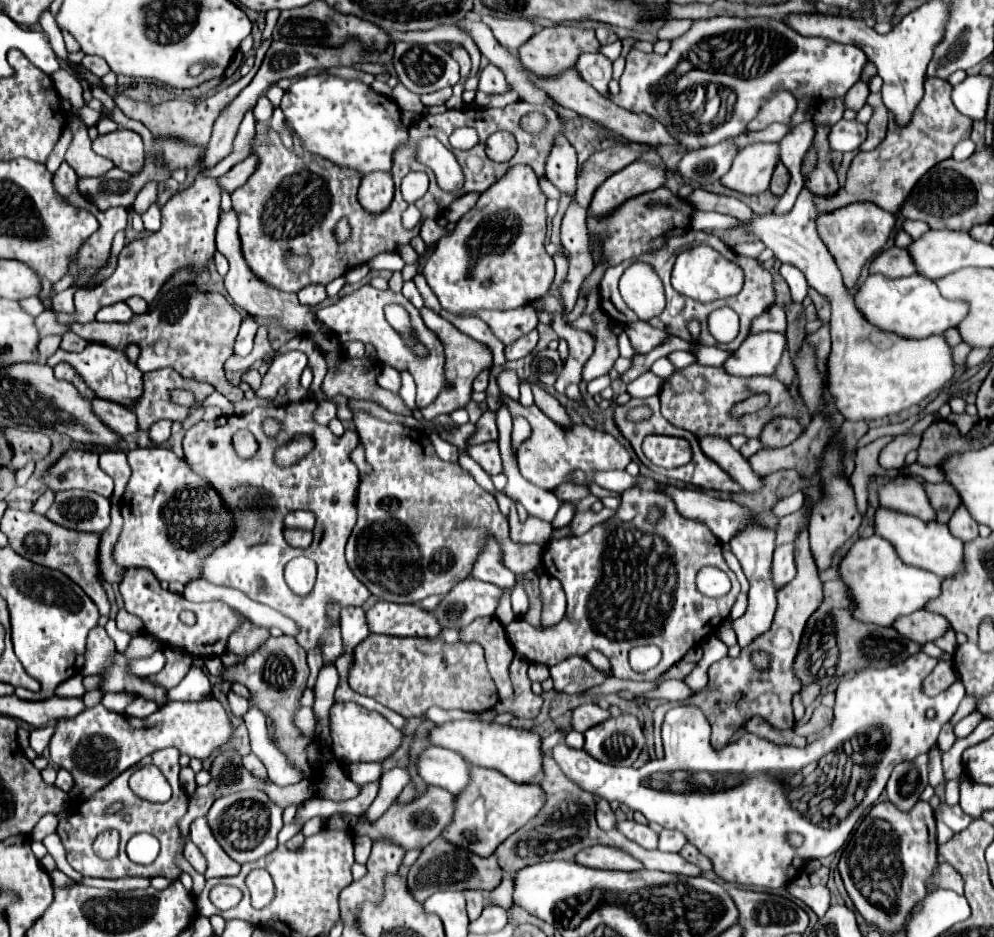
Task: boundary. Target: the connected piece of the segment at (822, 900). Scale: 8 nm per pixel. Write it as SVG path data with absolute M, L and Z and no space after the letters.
M787 886L789 894L795 894L795 898L803 900L809 904L809 908L817 914L823 916L829 908L829 890L825 886L809 886L809 888L799 888L799 886Z

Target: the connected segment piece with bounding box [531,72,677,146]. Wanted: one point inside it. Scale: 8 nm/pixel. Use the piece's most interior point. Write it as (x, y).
(570, 91)

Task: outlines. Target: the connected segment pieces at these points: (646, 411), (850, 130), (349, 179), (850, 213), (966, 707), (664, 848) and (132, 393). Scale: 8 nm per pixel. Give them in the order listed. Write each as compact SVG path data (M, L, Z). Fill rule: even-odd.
M637 406L637 408L631 408L627 412L627 420L629 422L643 422L651 416L651 408L649 406Z
M839 120L835 126L831 126L829 132L829 146L837 152L851 152L857 150L863 140L867 138L867 126L857 120Z
M273 132L273 144L269 148L261 144L261 148L257 148L257 156L261 160L261 166L257 168L257 172L251 176L247 184L243 184L231 194L231 200L239 216L241 252L245 256L249 270L261 282L283 292L299 292L309 284L329 284L331 280L343 276L349 268L361 266L385 250L393 250L395 244L409 244L409 240L417 236L417 228L413 230L403 228L401 214L407 208L407 202L399 192L399 184L401 178L411 170L421 170L421 172L425 170L425 174L429 176L427 194L415 202L423 218L439 218L441 212L455 198L451 192L441 190L435 182L435 174L427 172L427 168L419 164L419 160L415 158L415 146L409 148L405 146L395 152L395 164L393 164L395 198L385 212L375 216L359 208L357 188L361 182L361 174L353 170L337 168L335 164L329 164L327 160L321 160L319 156L305 152L299 146L297 138L293 152L287 152L279 136ZM341 218L347 218L353 228L353 234L345 244L337 244L331 234L333 226ZM287 250L309 254L313 258L311 270L303 274L289 272L283 262Z
M869 202L849 204L845 208L821 214L817 218L819 236L825 242L825 246L829 248L831 256L835 258L835 262L841 270L841 276L843 276L843 284L847 288L853 288L857 284L861 268L867 262L871 262L873 256L885 246L887 238L893 234L893 228L895 228L893 214L889 214L875 204L869 204Z
M967 694L965 698L963 698L963 702L961 702L961 706L959 706L959 710L955 712L955 716L951 718L951 724L955 726L961 718L965 718L967 714L971 714L973 710L975 710L975 704L977 704L977 700L971 696L971 694Z
M661 830L659 832L659 844L657 848L661 852L679 852L679 848L687 844L685 836L681 836L681 832L673 832L673 830Z
M89 344L81 354L75 354L75 352L65 352L65 350L59 348L53 356L47 358L47 364L54 368L59 362L65 362L65 364L73 366L79 372L79 376L89 384L89 388L93 390L93 394L97 398L111 400L119 406L125 406L125 408L133 410L137 400L143 394L143 372L135 364L125 360L125 354L121 350L105 348L101 344Z

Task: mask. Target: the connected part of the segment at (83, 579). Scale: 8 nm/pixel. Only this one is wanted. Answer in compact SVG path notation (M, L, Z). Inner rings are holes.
M7 508L3 518L1 518L1 530L9 538L9 546L25 556L27 560L33 560L35 564L61 570L65 576L69 576L75 584L79 584L85 594L97 604L101 616L109 616L109 602L107 594L101 586L99 578L99 568L97 568L97 546L99 546L99 534L89 534L89 532L73 532L67 528L61 528L47 520L41 514L33 512L21 512L21 510L11 510Z

